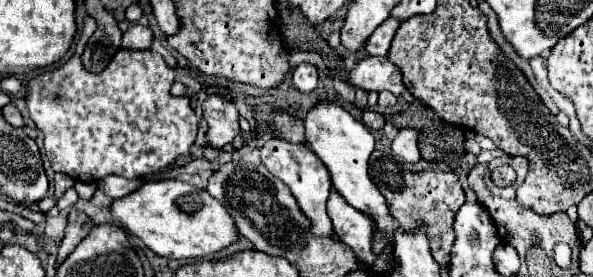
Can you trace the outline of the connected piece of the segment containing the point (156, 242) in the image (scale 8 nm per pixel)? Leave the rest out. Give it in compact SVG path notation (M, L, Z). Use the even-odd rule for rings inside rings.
M148 178L142 186L110 206L110 214L126 232L140 238L150 250L166 258L196 258L226 248L238 238L230 214L206 190L172 178Z

